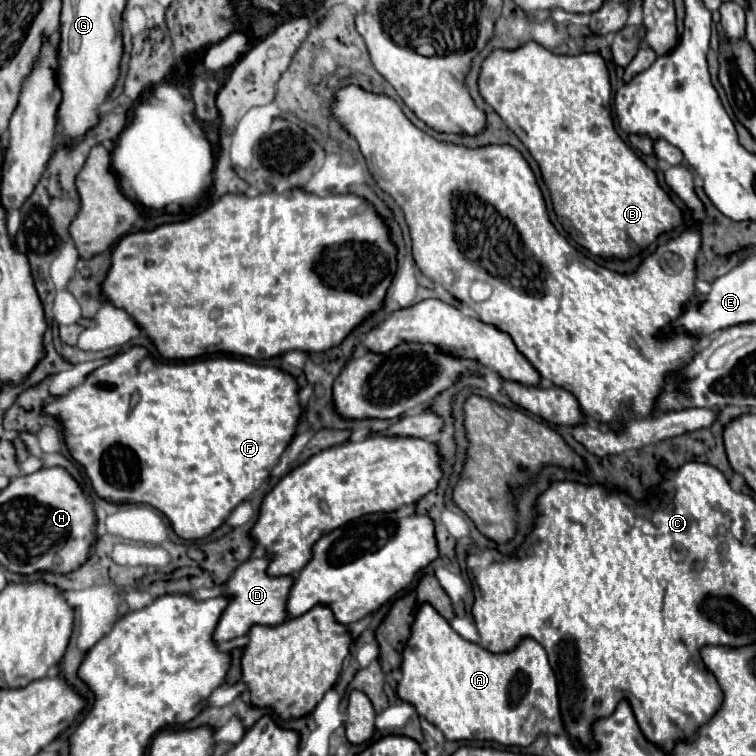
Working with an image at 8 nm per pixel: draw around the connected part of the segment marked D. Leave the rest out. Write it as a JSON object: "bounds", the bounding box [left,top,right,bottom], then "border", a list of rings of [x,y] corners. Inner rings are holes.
{"bounds":[214,558,292,644],"border":[[[258,558],[258,560],[248,560],[242,562],[234,574],[226,580],[224,584],[224,596],[230,600],[226,610],[220,616],[220,622],[214,630],[214,642],[222,644],[226,640],[244,636],[254,624],[262,624],[262,626],[278,626],[282,624],[288,614],[286,614],[286,596],[290,592],[292,586],[292,578],[290,576],[280,576],[280,578],[270,578],[266,574],[268,568],[268,558]]]}

